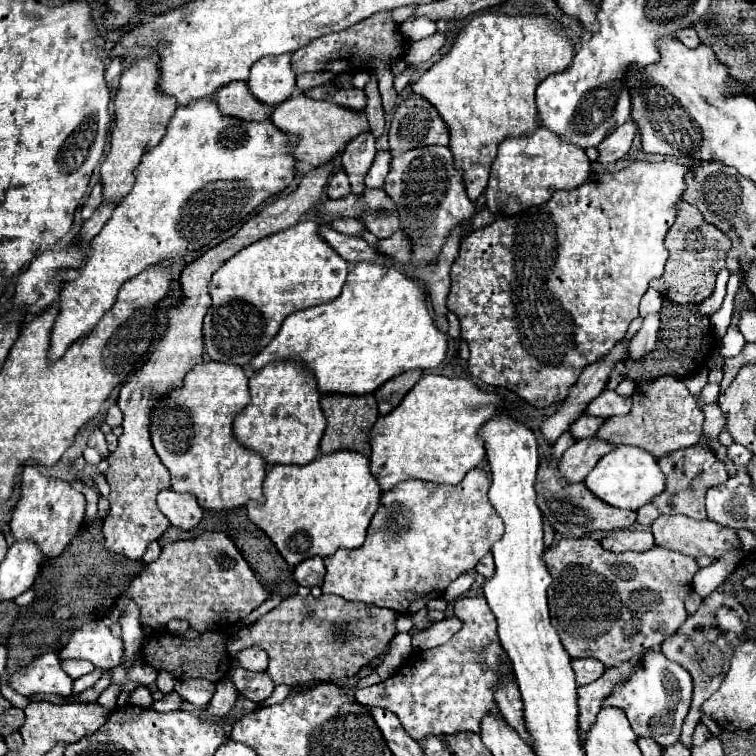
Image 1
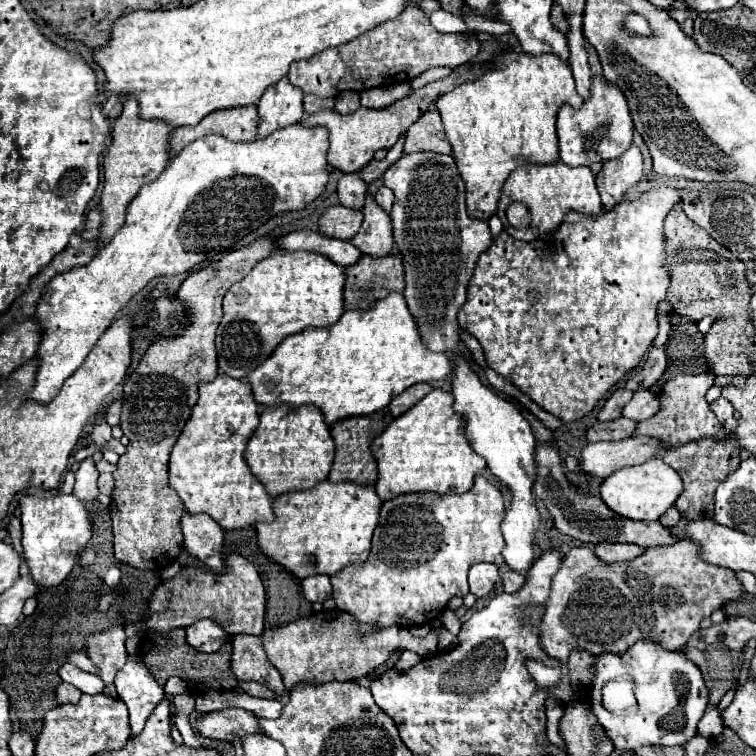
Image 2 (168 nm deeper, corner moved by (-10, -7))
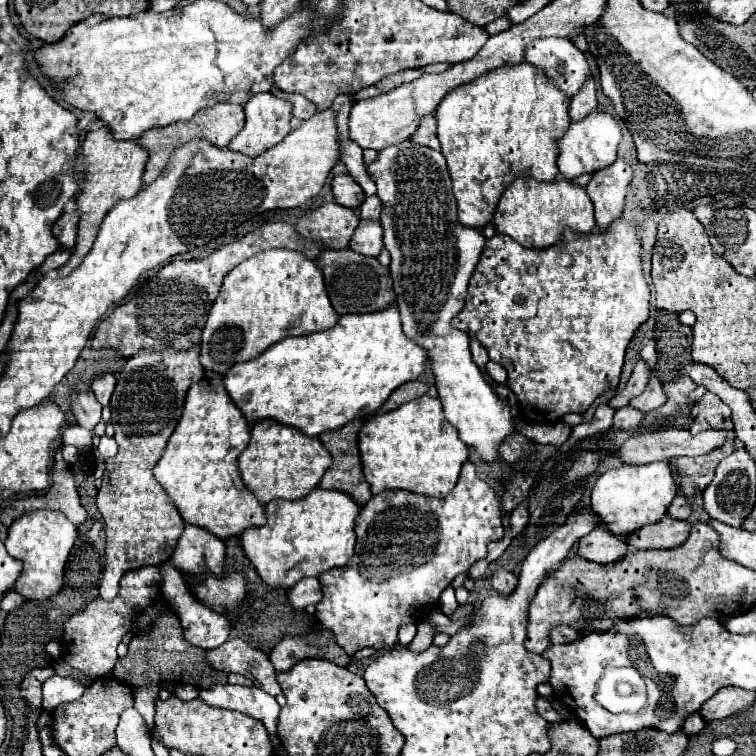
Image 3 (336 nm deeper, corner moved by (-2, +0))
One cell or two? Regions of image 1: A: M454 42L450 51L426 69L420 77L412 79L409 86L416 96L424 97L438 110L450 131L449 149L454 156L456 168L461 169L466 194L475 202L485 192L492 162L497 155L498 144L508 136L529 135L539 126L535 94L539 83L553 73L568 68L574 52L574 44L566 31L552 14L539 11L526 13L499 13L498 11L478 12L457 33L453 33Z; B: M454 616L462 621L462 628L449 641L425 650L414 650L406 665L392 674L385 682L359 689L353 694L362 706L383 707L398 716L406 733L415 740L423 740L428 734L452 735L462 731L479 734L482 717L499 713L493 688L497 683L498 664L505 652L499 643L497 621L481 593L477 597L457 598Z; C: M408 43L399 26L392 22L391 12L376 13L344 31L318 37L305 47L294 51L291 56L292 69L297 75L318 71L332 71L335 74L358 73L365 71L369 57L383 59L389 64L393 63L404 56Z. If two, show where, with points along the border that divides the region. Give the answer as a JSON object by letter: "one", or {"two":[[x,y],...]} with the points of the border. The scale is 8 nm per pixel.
{"A":"one","B":"one","C":"one"}

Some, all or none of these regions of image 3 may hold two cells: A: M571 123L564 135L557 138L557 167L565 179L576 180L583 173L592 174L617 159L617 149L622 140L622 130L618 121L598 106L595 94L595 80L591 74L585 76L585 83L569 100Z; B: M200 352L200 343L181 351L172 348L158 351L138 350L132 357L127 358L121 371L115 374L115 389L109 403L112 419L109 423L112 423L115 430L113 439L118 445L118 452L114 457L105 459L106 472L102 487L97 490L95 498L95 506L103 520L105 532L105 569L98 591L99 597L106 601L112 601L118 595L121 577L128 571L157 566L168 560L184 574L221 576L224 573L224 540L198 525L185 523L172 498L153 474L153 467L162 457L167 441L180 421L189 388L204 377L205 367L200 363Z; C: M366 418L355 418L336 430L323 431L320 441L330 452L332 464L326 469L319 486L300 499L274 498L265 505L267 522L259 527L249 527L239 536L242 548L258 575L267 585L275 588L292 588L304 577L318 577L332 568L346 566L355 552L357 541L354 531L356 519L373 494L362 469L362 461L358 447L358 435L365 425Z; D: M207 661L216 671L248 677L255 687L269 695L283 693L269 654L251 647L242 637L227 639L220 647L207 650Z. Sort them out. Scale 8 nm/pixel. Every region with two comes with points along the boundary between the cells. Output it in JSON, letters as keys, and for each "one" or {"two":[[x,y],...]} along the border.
{"A":{"two":[[597,106],[580,119],[571,122]]},"B":{"two":[[185,523],[173,548],[171,559]]},"C":{"two":[[318,486],[321,488],[343,490],[361,505]]},"D":"one"}

